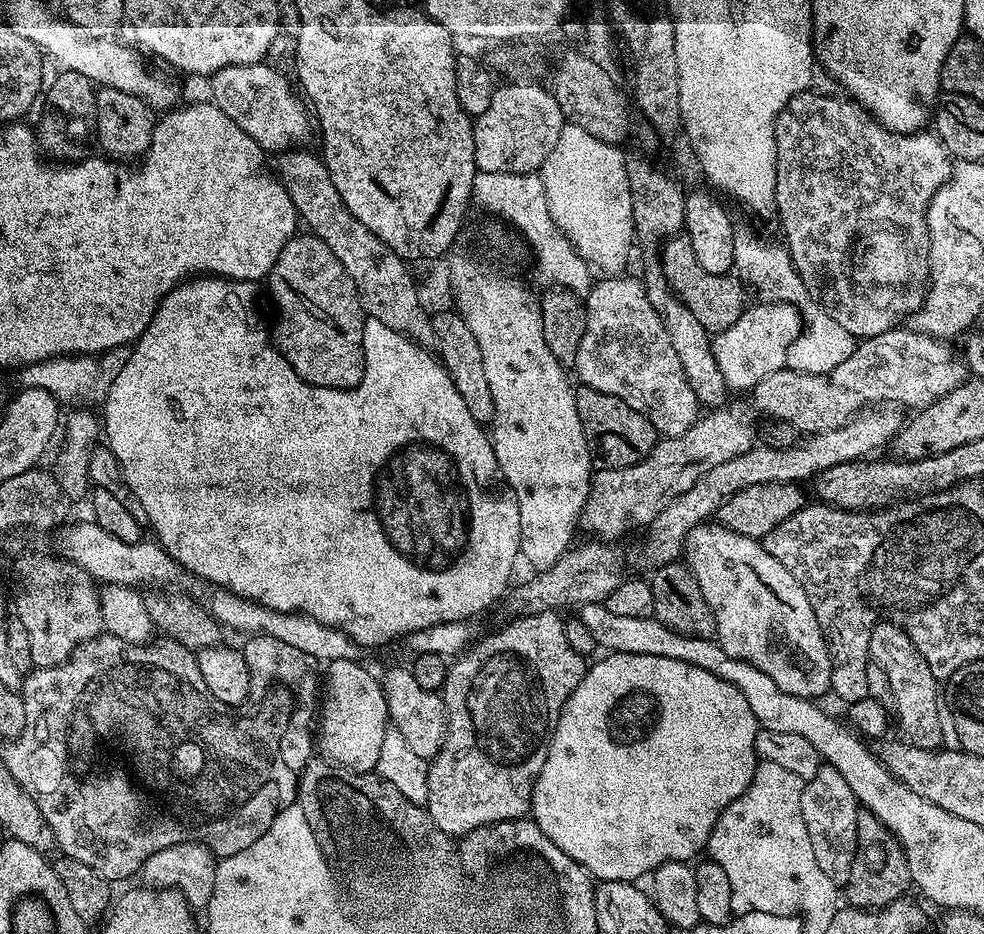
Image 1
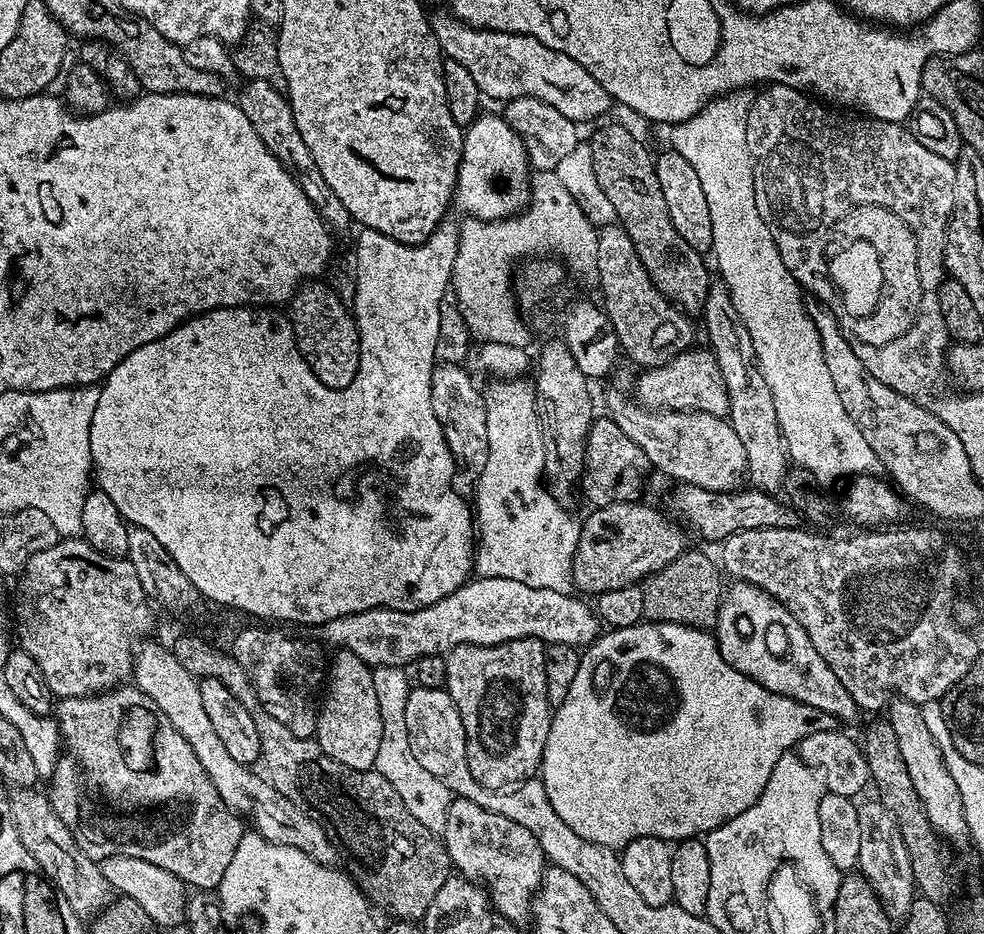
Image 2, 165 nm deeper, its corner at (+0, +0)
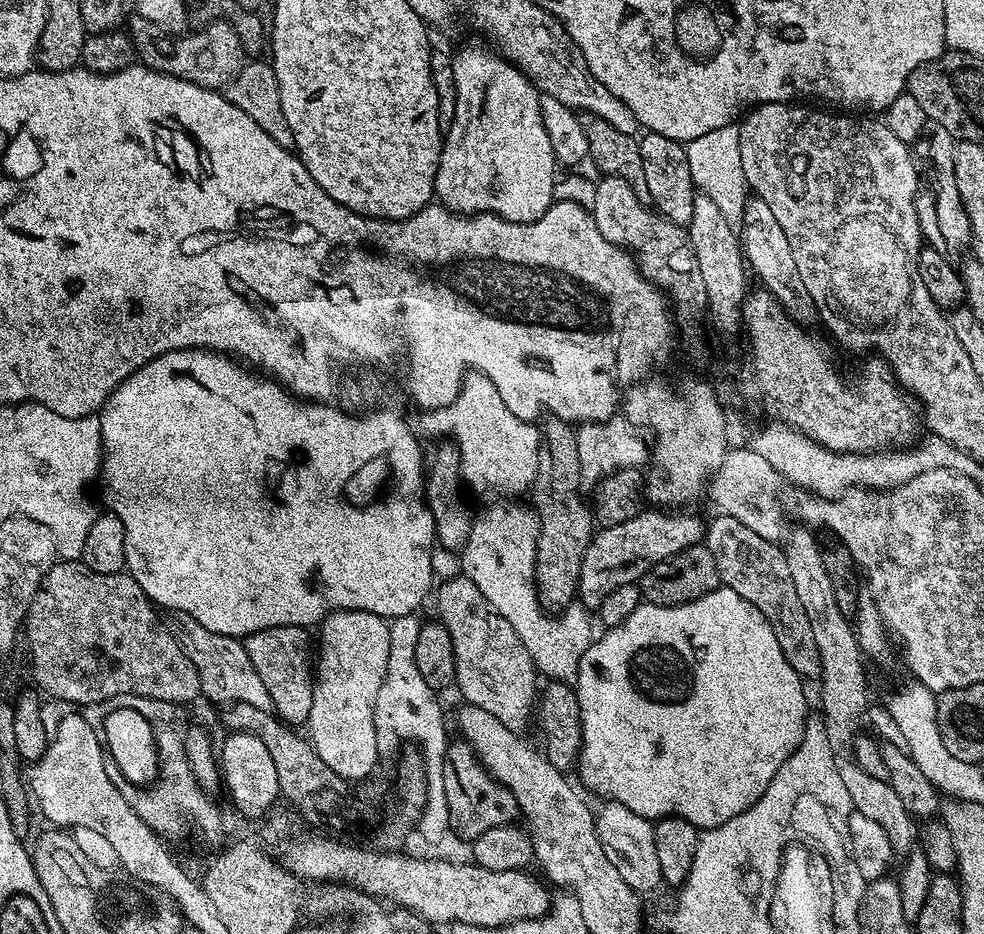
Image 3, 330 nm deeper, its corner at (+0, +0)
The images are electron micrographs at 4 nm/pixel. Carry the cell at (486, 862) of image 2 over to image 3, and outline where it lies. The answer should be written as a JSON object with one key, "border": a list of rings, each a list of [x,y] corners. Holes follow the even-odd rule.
{"border":[[[456,738],[449,743],[445,751],[444,772],[449,826],[451,831],[455,834],[457,832],[465,842],[475,840],[480,833],[499,824],[513,823],[518,812],[515,798],[508,793],[503,784],[496,783],[481,768],[475,752],[463,740]]]}

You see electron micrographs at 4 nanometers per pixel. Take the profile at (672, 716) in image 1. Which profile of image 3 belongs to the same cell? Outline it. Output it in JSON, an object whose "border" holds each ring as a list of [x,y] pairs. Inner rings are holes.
{"border":[[[719,587],[698,598],[694,602],[686,602],[682,606],[654,606],[642,602],[618,626],[607,629],[605,636],[597,635],[593,639],[590,650],[582,654],[582,662],[578,666],[578,674],[574,681],[580,711],[581,748],[578,757],[580,780],[592,792],[604,796],[611,803],[626,806],[626,810],[634,810],[634,814],[642,814],[653,822],[666,817],[677,816],[690,822],[698,830],[717,828],[722,822],[730,822],[738,814],[742,814],[766,790],[770,778],[794,754],[794,750],[802,742],[802,734],[810,719],[808,713],[808,696],[804,693],[804,684],[796,673],[796,668],[784,657],[780,649],[781,637],[777,636],[770,621],[742,594],[726,587]]]}

